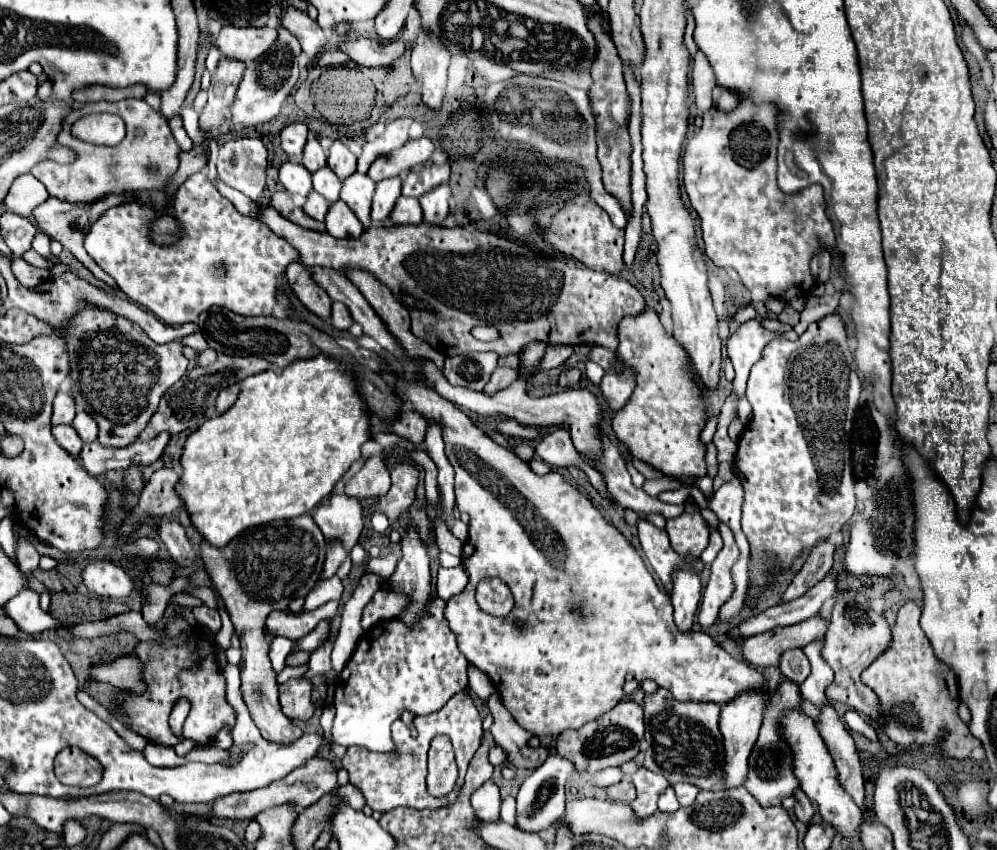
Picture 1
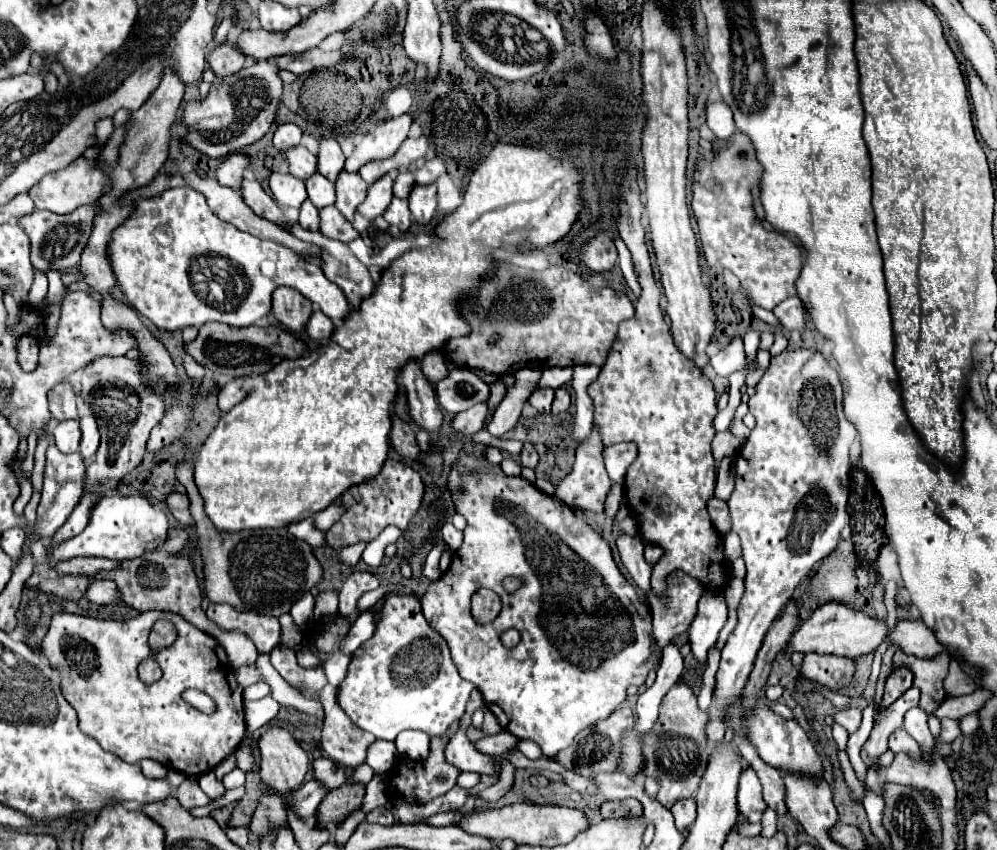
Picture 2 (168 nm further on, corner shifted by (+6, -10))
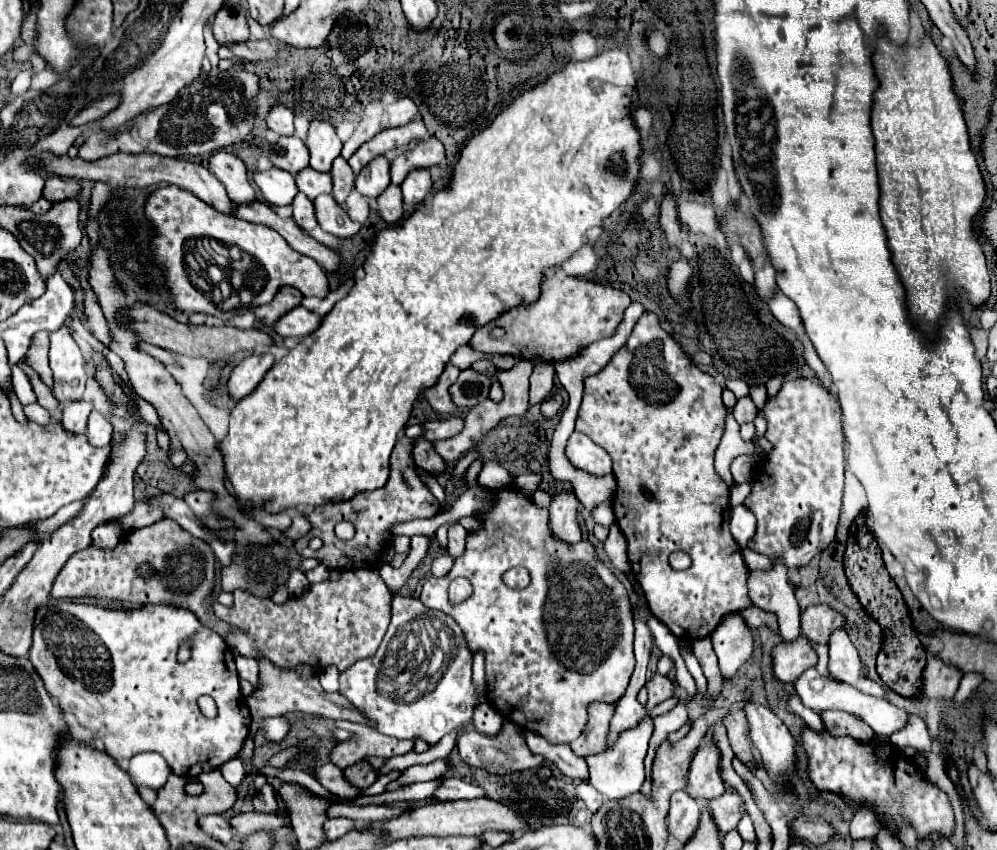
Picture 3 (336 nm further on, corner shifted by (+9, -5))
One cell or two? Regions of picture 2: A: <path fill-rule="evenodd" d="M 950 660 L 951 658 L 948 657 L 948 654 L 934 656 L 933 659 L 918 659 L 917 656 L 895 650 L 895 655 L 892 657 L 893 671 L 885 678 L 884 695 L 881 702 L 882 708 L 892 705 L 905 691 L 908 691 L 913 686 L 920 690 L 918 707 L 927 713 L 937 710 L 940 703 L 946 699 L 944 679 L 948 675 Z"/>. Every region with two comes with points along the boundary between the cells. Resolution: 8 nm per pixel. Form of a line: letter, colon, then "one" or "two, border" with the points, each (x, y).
A: two, border (894, 667), (904, 665), (913, 675), (913, 685)

